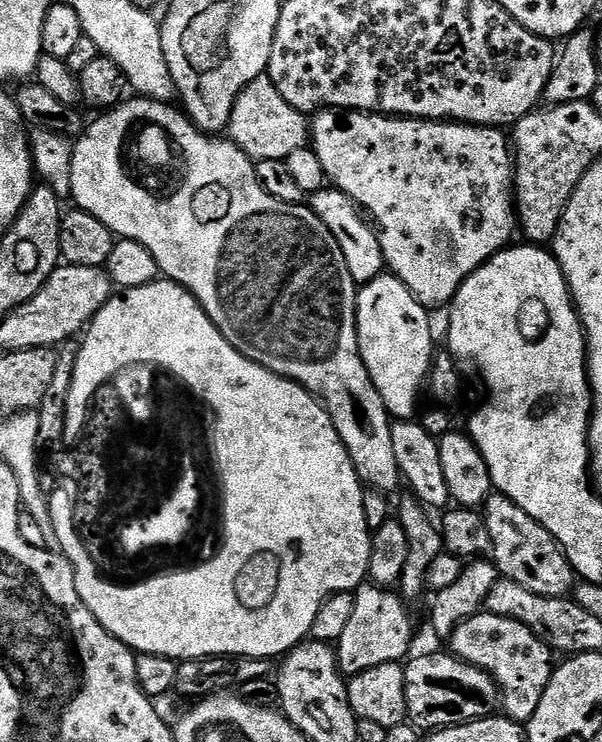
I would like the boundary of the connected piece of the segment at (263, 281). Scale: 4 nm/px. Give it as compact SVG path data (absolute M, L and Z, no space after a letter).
M128 98L123 102L116 105L115 108L107 109L96 121L89 123L84 131L80 133L78 139L75 141L75 148L73 150L73 180L72 180L72 195L71 199L76 200L75 207L81 212L89 212L94 214L94 218L98 218L98 222L106 222L106 226L110 226L110 230L116 233L117 237L125 240L133 240L142 246L146 246L146 250L150 250L150 254L154 254L154 262L157 263L161 273L167 279L173 280L176 284L181 284L188 293L191 294L202 306L202 310L214 322L214 326L219 330L223 336L228 339L230 346L237 348L247 360L253 360L255 364L260 364L266 370L270 370L274 374L284 376L287 380L294 380L297 384L301 384L307 392L312 393L325 408L328 413L332 415L334 426L338 430L338 434L342 438L342 442L348 447L348 453L352 459L352 465L356 468L356 473L359 474L361 481L369 489L382 492L385 494L392 494L396 487L401 487L402 477L400 475L400 467L398 466L398 458L394 458L394 442L392 441L392 426L393 421L390 419L386 406L382 402L382 394L378 394L378 390L374 386L374 382L370 378L370 374L366 370L366 366L360 357L360 347L358 346L358 330L356 329L356 293L358 285L356 279L350 274L350 270L346 266L346 258L342 254L342 246L338 246L338 238L334 238L334 234L330 234L330 230L326 230L326 222L322 222L322 218L318 218L318 214L314 214L314 210L307 203L291 204L290 202L282 202L278 198L274 198L274 194L266 194L266 190L262 186L262 182L258 182L258 174L256 173L256 164L249 156L244 153L240 147L233 144L231 139L228 138L213 138L209 133L201 132L187 115L179 107L173 106L171 103L163 100L145 100L143 98Z

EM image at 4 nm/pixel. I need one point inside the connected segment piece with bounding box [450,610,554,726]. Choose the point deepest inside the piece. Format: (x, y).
(520, 662)

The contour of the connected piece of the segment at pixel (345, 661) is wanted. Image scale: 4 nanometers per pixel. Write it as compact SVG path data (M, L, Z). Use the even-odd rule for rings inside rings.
M365 582L356 589L354 595L354 615L351 616L342 638L335 645L336 665L348 678L362 674L374 666L403 661L413 651L409 605L395 591L377 588L375 584Z

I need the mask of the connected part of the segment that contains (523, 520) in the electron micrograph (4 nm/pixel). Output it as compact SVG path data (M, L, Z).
M494 492L484 503L484 513L487 529L490 530L492 561L505 579L516 581L543 596L567 597L575 589L578 577L560 544L512 499Z

